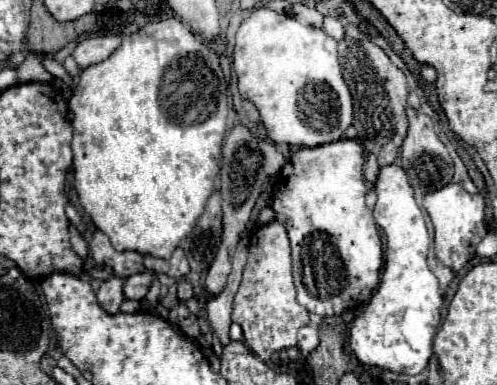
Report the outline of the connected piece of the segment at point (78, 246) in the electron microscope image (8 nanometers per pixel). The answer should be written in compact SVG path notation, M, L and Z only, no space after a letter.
M70 224L70 242L72 242L74 252L76 252L80 258L86 258L86 254L88 254L88 244L86 244L84 236L82 236L72 224Z

